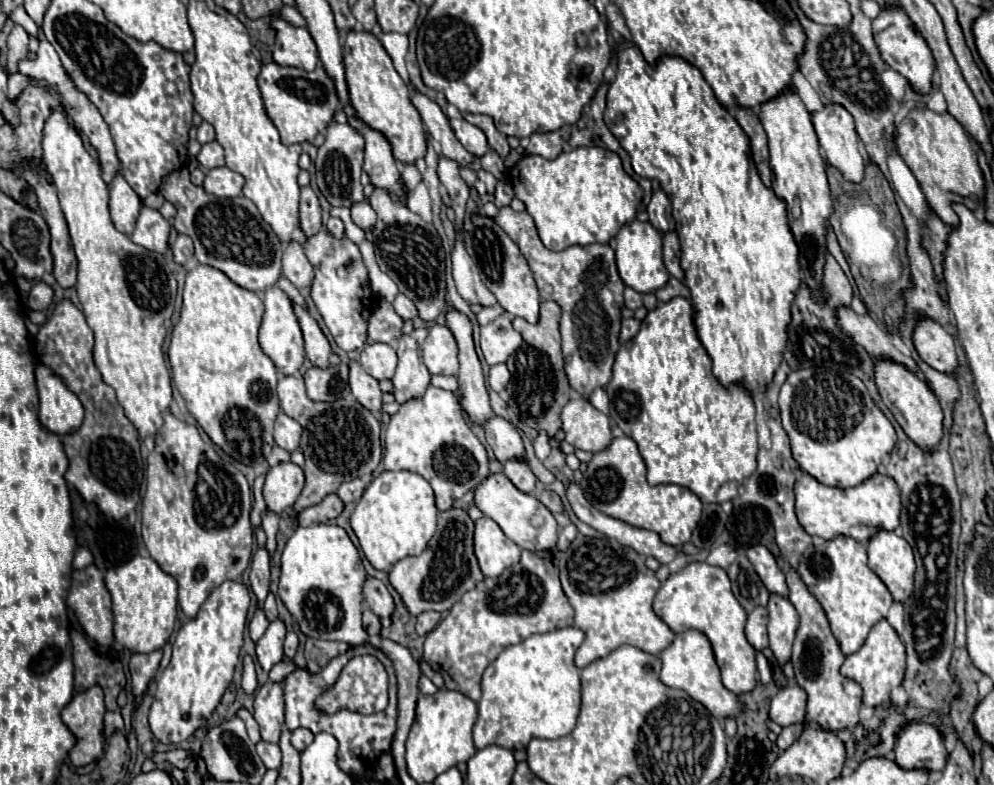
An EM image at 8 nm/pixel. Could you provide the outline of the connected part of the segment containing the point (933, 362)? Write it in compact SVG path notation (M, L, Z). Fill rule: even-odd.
M920 319L914 331L914 347L922 361L926 361L932 369L946 375L954 375L958 369L956 341L942 325L930 319Z

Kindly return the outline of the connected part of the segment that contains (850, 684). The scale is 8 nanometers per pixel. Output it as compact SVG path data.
M788 567L786 583L790 589L788 599L800 617L800 625L796 629L796 639L794 639L792 665L794 665L798 685L808 695L806 715L810 721L816 721L826 731L854 729L858 723L858 713L860 713L860 705L862 705L862 687L856 681L840 675L840 665L844 663L844 655L838 647L838 641L834 639L834 635L830 631L830 625L828 625L822 605L808 591L806 583L802 581L802 577L798 575L796 569Z

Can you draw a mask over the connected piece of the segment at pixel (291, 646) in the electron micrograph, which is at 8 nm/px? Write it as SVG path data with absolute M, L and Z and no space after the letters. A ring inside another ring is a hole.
M290 631L290 633L286 633L286 641L284 641L284 655L290 657L290 659L294 659L296 651L298 651L298 635Z

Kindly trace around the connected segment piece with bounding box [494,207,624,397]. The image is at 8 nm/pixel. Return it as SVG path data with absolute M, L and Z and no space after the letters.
M512 207L500 209L494 221L520 247L530 265L540 297L552 299L562 307L562 355L570 387L582 397L588 397L596 389L604 389L612 379L612 365L620 349L620 313L624 309L624 283L618 275L612 247L594 243L572 245L564 251L550 251L542 245L532 217L526 211L516 213Z

